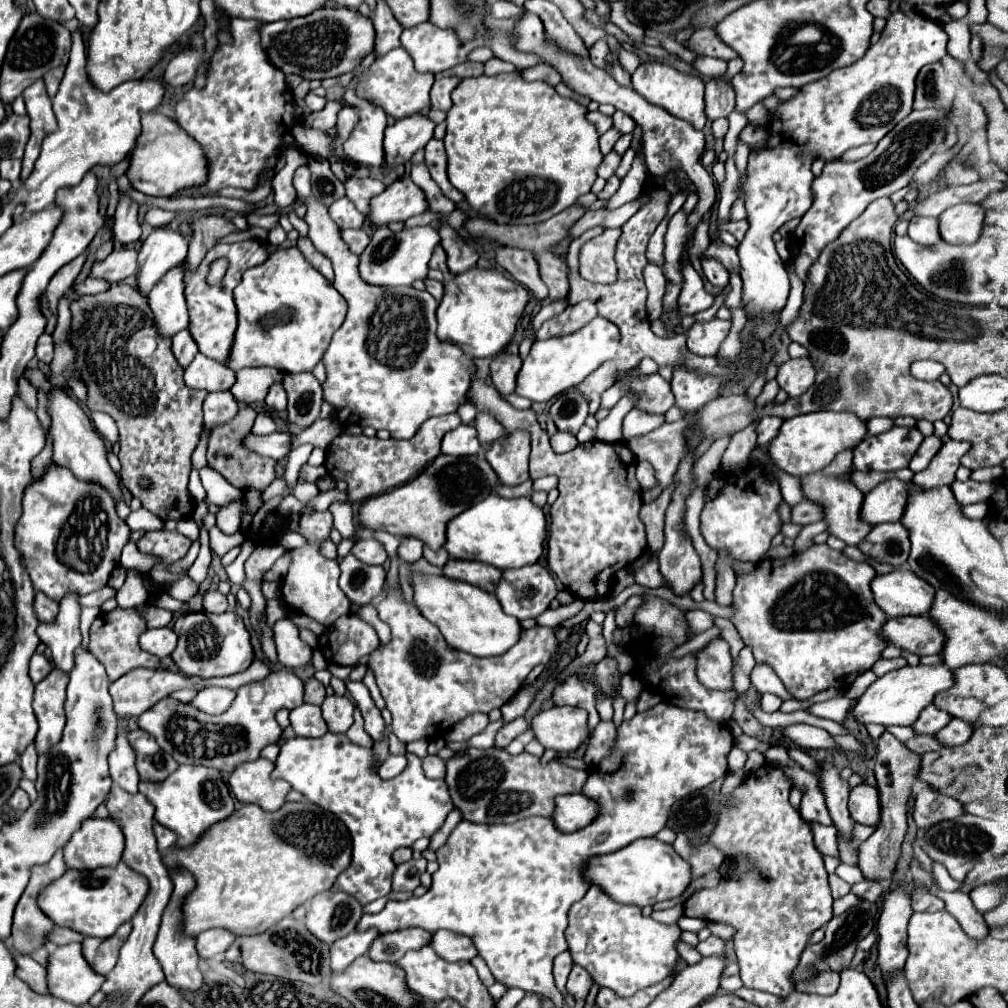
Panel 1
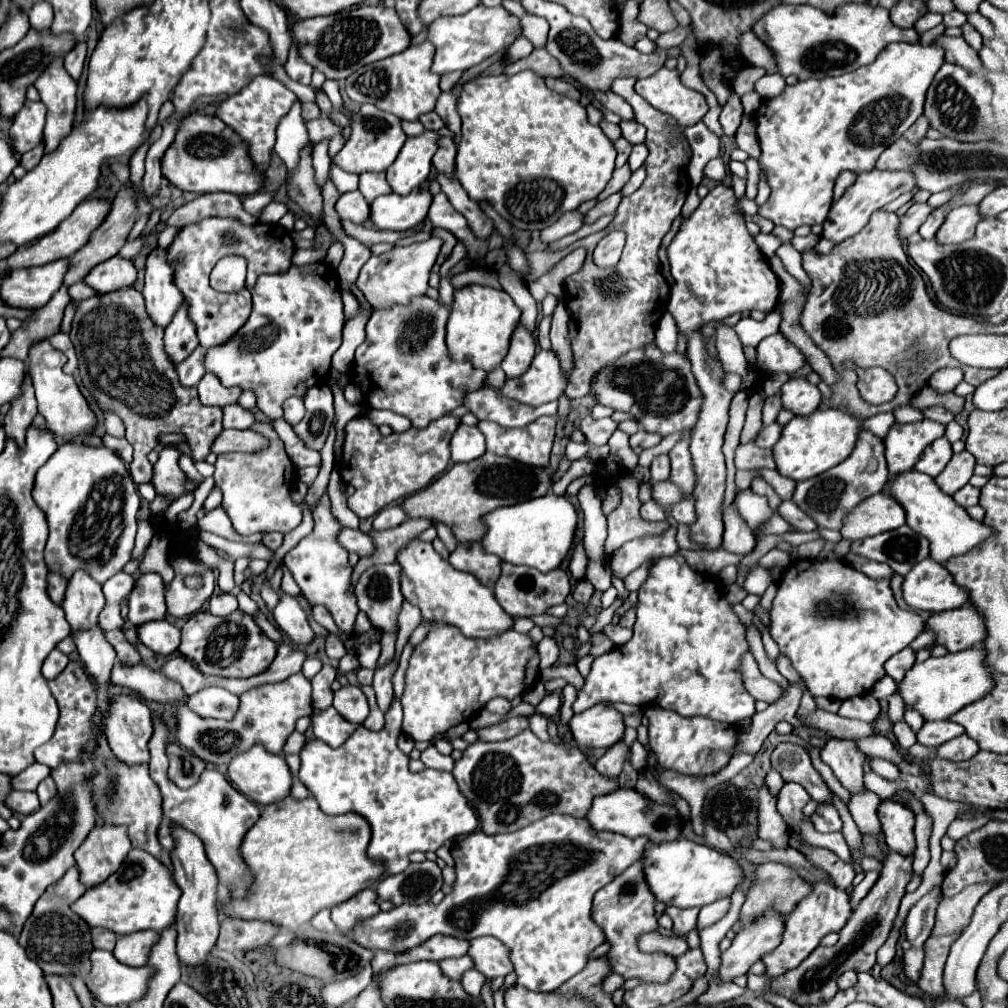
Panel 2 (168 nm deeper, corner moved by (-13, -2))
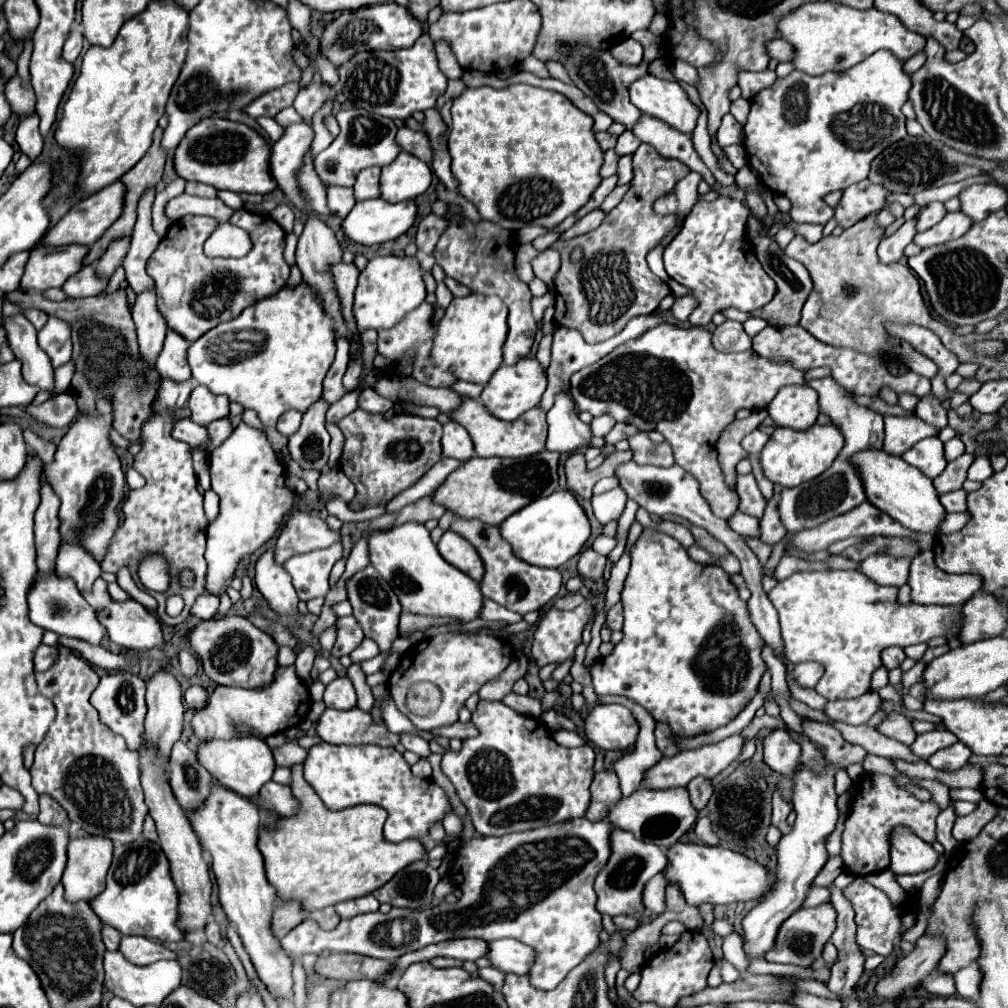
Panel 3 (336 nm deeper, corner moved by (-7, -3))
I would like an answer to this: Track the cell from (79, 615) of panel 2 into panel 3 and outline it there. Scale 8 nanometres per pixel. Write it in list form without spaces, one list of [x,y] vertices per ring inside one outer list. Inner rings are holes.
[[[62,542],[58,556],[56,556],[56,572],[60,576],[70,576],[78,590],[84,592],[88,588],[92,588],[92,582],[100,576],[100,564],[96,560],[92,560],[92,556],[76,544],[70,542]]]

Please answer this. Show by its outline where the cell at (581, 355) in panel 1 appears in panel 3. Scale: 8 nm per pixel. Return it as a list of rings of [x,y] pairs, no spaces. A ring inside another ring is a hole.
[[[522,358],[514,366],[502,364],[496,370],[496,374],[490,378],[490,382],[484,386],[480,400],[492,416],[496,416],[500,420],[516,420],[526,410],[534,408],[540,402],[544,390],[546,390],[546,372],[540,366],[540,362],[536,358]]]

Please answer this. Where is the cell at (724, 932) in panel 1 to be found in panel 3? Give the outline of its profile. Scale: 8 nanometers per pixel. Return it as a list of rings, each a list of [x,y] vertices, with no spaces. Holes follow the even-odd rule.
[[[812,888],[810,890],[810,906],[820,906],[830,902],[830,890],[828,888]]]

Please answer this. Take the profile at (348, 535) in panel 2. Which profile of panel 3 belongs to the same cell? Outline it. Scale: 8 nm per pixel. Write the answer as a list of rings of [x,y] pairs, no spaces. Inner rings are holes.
[[[292,510],[276,540],[276,562],[282,564],[296,554],[328,548],[334,542],[340,542],[340,532],[332,532],[326,522],[306,510]]]

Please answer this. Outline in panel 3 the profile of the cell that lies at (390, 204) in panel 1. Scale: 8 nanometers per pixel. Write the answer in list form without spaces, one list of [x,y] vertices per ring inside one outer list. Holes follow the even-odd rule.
[[[382,198],[356,202],[356,206],[348,212],[342,222],[342,230],[346,238],[352,242],[374,246],[404,234],[416,216],[414,200],[390,204]]]

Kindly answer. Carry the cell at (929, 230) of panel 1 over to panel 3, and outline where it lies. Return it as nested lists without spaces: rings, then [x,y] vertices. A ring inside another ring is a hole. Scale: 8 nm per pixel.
[[[932,202],[932,204],[924,206],[924,208],[920,208],[920,212],[916,216],[918,232],[924,232],[924,230],[932,228],[934,224],[938,224],[944,218],[944,214],[946,214],[946,208],[944,208],[942,202]]]

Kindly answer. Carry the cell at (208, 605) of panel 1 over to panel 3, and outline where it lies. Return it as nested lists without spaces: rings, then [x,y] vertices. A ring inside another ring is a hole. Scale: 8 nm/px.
[[[200,594],[190,610],[192,616],[196,616],[198,620],[210,620],[216,616],[216,610],[218,610],[218,604],[220,600],[212,594]]]

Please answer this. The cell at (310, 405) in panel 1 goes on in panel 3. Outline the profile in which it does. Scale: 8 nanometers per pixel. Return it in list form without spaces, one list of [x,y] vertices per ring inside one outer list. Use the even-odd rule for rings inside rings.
[[[318,400],[308,408],[304,414],[302,426],[292,438],[288,438],[288,450],[294,462],[302,470],[322,470],[328,464],[330,456],[330,434],[324,428],[324,414],[328,410],[328,404],[324,400]]]

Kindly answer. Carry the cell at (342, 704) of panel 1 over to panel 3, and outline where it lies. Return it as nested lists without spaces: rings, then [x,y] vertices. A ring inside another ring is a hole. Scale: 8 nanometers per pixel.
[[[338,676],[326,686],[324,692],[324,702],[328,708],[338,708],[338,710],[350,710],[356,706],[356,692],[352,686],[352,680],[348,676]]]

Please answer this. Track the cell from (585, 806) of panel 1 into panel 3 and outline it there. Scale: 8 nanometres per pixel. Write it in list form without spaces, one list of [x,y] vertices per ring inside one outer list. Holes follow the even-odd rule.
[[[668,788],[668,790],[636,790],[630,798],[618,800],[610,812],[608,820],[622,828],[634,832],[636,838],[644,842],[652,842],[660,846],[662,850],[668,850],[672,844],[676,844],[696,822],[698,810],[690,802],[690,794],[686,788]]]

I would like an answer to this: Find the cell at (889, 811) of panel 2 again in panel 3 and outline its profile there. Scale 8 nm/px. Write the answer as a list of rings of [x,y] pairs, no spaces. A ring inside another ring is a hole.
[[[896,828],[892,834],[892,862],[890,870],[894,874],[922,874],[936,866],[940,854],[926,844],[924,840],[916,838],[910,830]]]

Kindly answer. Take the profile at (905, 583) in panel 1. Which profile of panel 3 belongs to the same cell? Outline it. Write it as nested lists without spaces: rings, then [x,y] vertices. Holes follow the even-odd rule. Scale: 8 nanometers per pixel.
[[[930,550],[916,554],[912,560],[908,584],[912,588],[912,602],[940,606],[962,606],[982,590],[982,580],[974,574],[958,576],[940,570]]]

